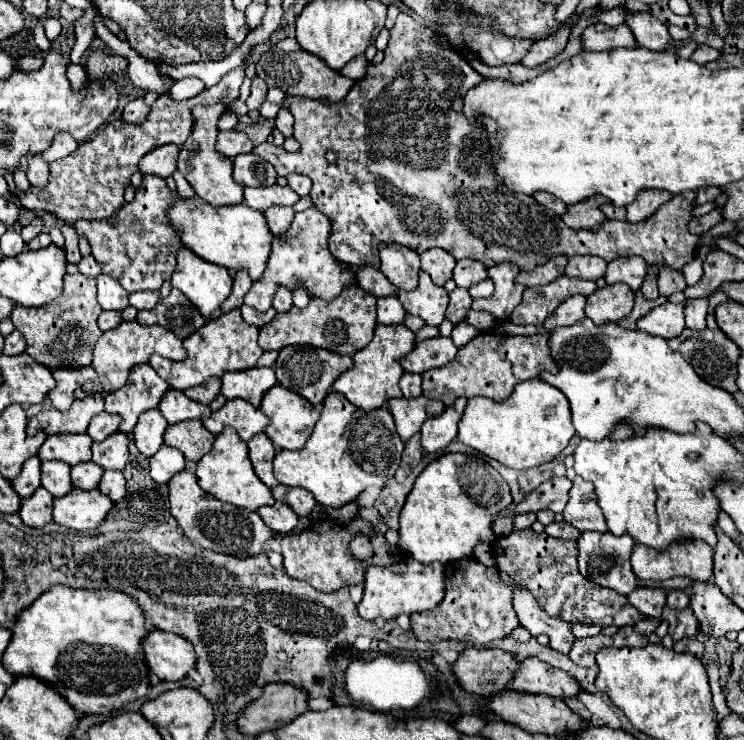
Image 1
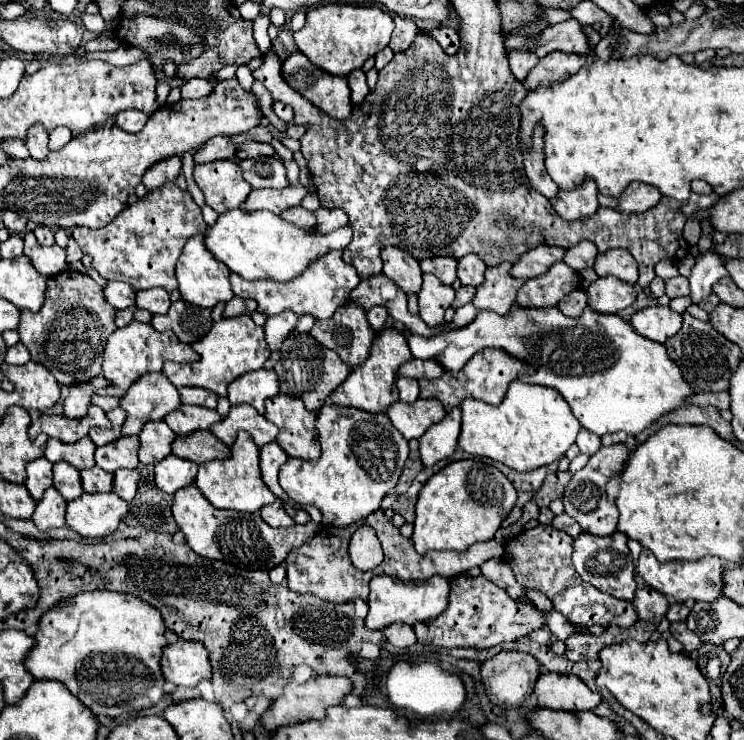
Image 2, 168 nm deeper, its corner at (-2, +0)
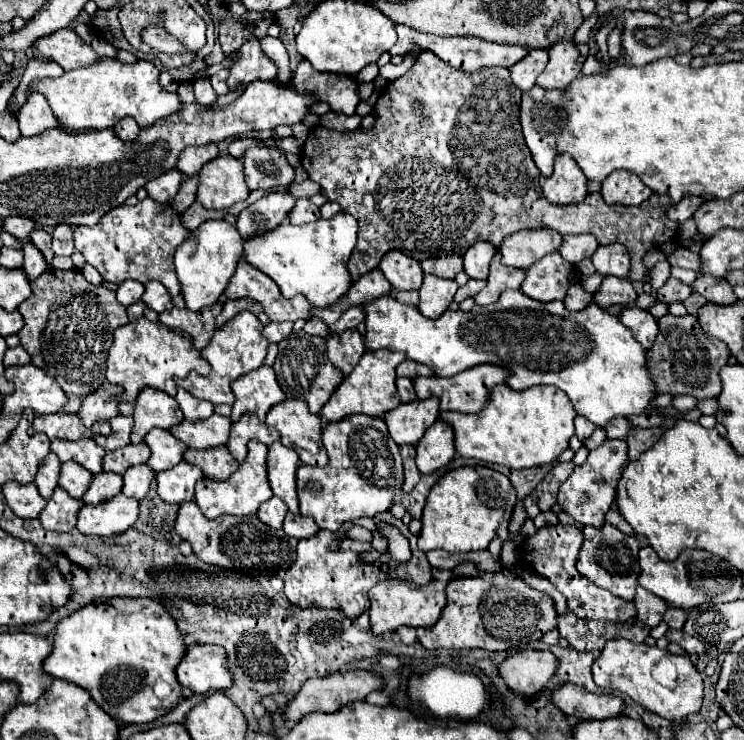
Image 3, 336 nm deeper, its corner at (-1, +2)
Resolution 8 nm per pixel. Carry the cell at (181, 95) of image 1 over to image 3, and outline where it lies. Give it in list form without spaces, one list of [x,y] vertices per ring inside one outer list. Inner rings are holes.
[[[197,79],[193,85],[195,85],[195,99],[197,99],[197,103],[201,103],[201,105],[213,105],[215,103],[217,95],[215,95],[209,79]]]

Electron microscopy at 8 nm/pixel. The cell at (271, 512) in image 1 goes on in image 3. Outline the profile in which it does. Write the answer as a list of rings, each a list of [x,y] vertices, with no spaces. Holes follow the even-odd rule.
[[[271,497],[269,501],[265,501],[259,511],[257,517],[261,517],[261,521],[265,521],[265,525],[273,527],[273,529],[281,529],[283,519],[287,513],[287,505],[279,501],[279,497]]]

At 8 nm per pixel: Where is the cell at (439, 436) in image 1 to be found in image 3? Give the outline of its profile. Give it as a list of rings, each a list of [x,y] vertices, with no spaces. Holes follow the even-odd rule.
[[[445,421],[433,423],[423,439],[417,443],[417,467],[421,473],[431,473],[443,465],[447,465],[455,455],[453,445],[453,427]]]

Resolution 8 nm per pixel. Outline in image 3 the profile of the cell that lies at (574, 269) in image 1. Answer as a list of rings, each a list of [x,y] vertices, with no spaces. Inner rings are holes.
[[[571,235],[571,237],[563,237],[563,245],[559,253],[565,261],[569,261],[571,265],[577,265],[579,261],[591,257],[597,247],[599,243],[593,235]]]

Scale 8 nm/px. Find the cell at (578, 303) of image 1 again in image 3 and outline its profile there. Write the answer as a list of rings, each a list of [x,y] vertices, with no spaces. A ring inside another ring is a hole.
[[[575,285],[573,289],[569,289],[569,293],[567,293],[563,303],[565,303],[565,307],[569,311],[581,311],[589,301],[593,301],[593,297],[589,293],[585,293],[581,285]]]

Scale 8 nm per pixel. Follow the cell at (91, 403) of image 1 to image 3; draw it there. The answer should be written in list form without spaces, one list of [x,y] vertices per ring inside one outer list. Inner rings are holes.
[[[53,413],[53,415],[37,415],[31,425],[33,432],[47,433],[49,439],[69,439],[77,441],[83,437],[93,437],[95,433],[107,435],[109,423],[97,421],[91,429],[81,425],[81,419],[77,415],[67,415],[67,413]]]

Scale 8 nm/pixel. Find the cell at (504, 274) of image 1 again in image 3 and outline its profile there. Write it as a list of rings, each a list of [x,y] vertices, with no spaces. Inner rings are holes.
[[[497,251],[493,261],[491,261],[487,287],[481,289],[481,293],[475,295],[475,303],[477,305],[491,305],[491,303],[495,303],[499,299],[499,295],[505,289],[519,289],[523,279],[525,279],[525,271],[513,269],[513,267],[505,267],[501,263],[501,253]]]

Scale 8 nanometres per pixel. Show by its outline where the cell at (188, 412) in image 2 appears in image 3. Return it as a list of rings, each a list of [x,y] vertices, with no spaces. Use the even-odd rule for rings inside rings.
[[[213,413],[209,419],[201,419],[201,421],[183,419],[181,423],[173,425],[169,431],[177,439],[181,439],[187,447],[205,449],[205,447],[225,445],[229,439],[229,429],[231,429],[231,421],[227,417]]]

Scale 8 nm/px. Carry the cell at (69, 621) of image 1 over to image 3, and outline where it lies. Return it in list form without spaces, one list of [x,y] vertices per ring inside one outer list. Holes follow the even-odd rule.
[[[115,597],[113,601],[89,603],[69,617],[61,619],[55,627],[53,651],[43,661],[43,669],[57,679],[75,683],[91,693],[93,701],[121,723],[149,723],[167,713],[181,697],[181,685],[175,677],[175,665],[185,653],[185,643],[173,617],[153,599],[127,599]],[[165,685],[167,689],[159,689]]]

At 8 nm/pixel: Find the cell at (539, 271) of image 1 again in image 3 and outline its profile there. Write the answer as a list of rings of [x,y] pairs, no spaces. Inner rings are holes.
[[[529,229],[507,237],[499,251],[507,267],[529,269],[541,257],[557,253],[561,249],[561,243],[563,237],[559,233],[551,233],[549,229]]]

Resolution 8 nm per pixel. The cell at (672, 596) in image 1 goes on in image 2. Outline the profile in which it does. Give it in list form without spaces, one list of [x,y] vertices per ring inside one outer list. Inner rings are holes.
[[[674,603],[674,605],[670,605],[670,609],[668,609],[668,613],[666,613],[666,619],[668,619],[670,623],[674,623],[674,621],[684,621],[684,619],[688,617],[688,613],[690,613],[690,609],[688,609],[684,603]]]

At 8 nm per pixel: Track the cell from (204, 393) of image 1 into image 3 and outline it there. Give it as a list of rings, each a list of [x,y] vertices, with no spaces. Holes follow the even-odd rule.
[[[181,387],[177,389],[177,395],[175,395],[185,419],[189,421],[199,421],[199,419],[207,419],[209,415],[213,415],[213,409],[215,405],[209,403],[209,401],[201,401],[197,397],[193,397],[189,391],[183,391]]]

